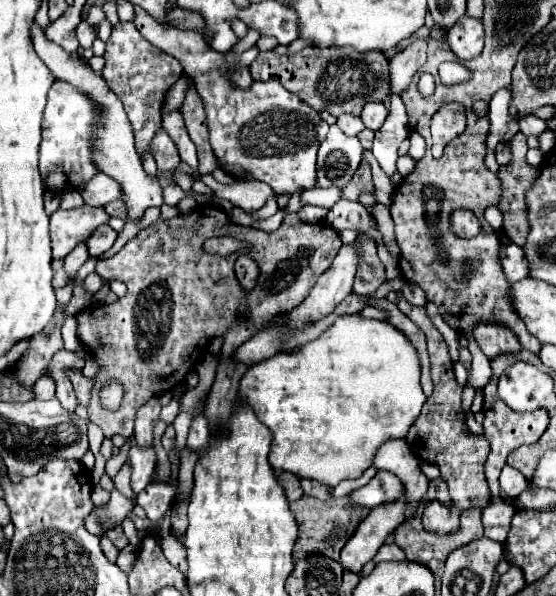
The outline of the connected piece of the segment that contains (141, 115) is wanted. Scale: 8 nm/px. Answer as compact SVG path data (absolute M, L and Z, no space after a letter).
M119 22L113 26L113 32L107 40L105 62L107 64L103 68L103 78L125 104L125 110L133 126L137 152L145 152L149 150L155 132L161 128L161 106L165 92L181 78L183 68L179 60L147 42L133 22Z

